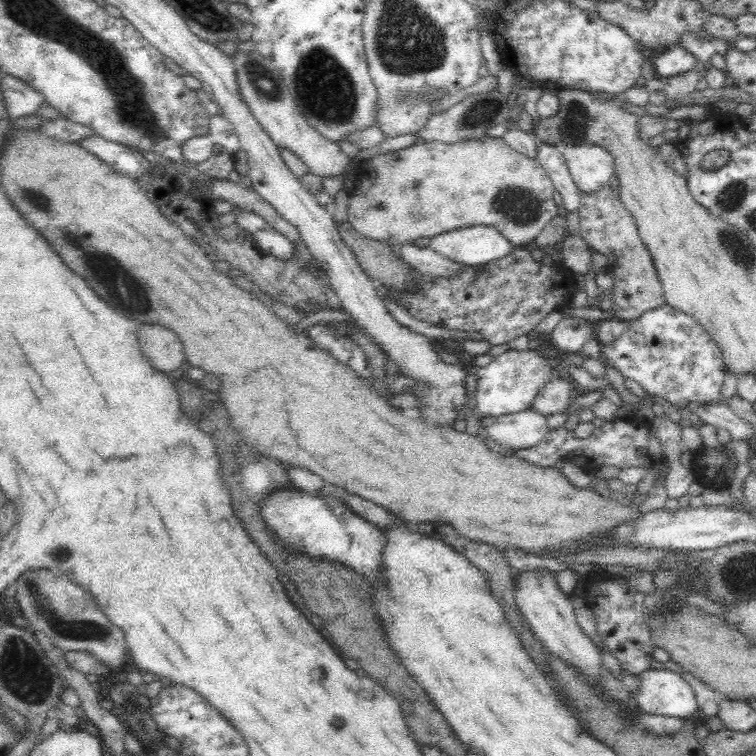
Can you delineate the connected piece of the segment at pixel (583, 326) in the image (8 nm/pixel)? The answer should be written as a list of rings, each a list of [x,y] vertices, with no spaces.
[[[564,317],[551,331],[552,344],[568,353],[580,353],[586,341],[594,336],[595,323],[577,318]]]

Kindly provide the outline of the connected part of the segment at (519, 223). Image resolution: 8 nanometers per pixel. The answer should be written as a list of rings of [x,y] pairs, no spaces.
[[[488,135],[478,138],[478,140],[462,140],[456,144],[447,144],[446,142],[426,142],[426,144],[415,143],[407,148],[397,151],[389,151],[386,154],[378,154],[370,162],[359,162],[356,164],[358,168],[358,180],[360,186],[358,190],[354,190],[354,194],[349,194],[347,205],[347,215],[349,224],[363,236],[372,238],[378,242],[392,245],[404,245],[412,243],[418,238],[432,239],[438,234],[443,234],[452,230],[462,229],[468,226],[482,225],[492,226],[498,230],[511,244],[515,247],[532,247],[536,240],[536,236],[549,224],[556,215],[561,214],[561,207],[556,205],[552,194],[554,194],[554,185],[542,169],[542,166],[534,158],[529,158],[520,152],[516,152],[513,148],[504,143],[503,138],[491,138]]]

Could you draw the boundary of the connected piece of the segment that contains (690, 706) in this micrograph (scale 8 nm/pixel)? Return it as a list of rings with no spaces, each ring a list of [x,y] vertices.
[[[646,669],[639,677],[638,692],[630,693],[644,713],[682,719],[700,713],[694,689],[680,674],[668,669]]]

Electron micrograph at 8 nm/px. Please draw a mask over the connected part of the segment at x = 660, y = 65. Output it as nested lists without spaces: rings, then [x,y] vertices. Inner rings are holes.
[[[680,44],[672,45],[670,48],[651,55],[655,74],[657,77],[665,78],[679,75],[695,68],[696,57]]]

